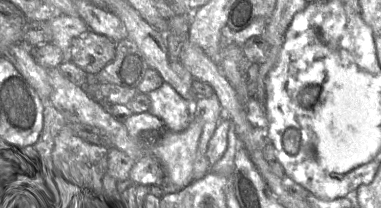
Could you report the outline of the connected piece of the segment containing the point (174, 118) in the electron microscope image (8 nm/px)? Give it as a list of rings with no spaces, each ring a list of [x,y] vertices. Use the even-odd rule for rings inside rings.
[[[163,82],[161,87],[148,93],[150,98],[149,112],[160,118],[167,129],[173,132],[185,130],[192,119],[192,104],[183,98],[170,84]]]

